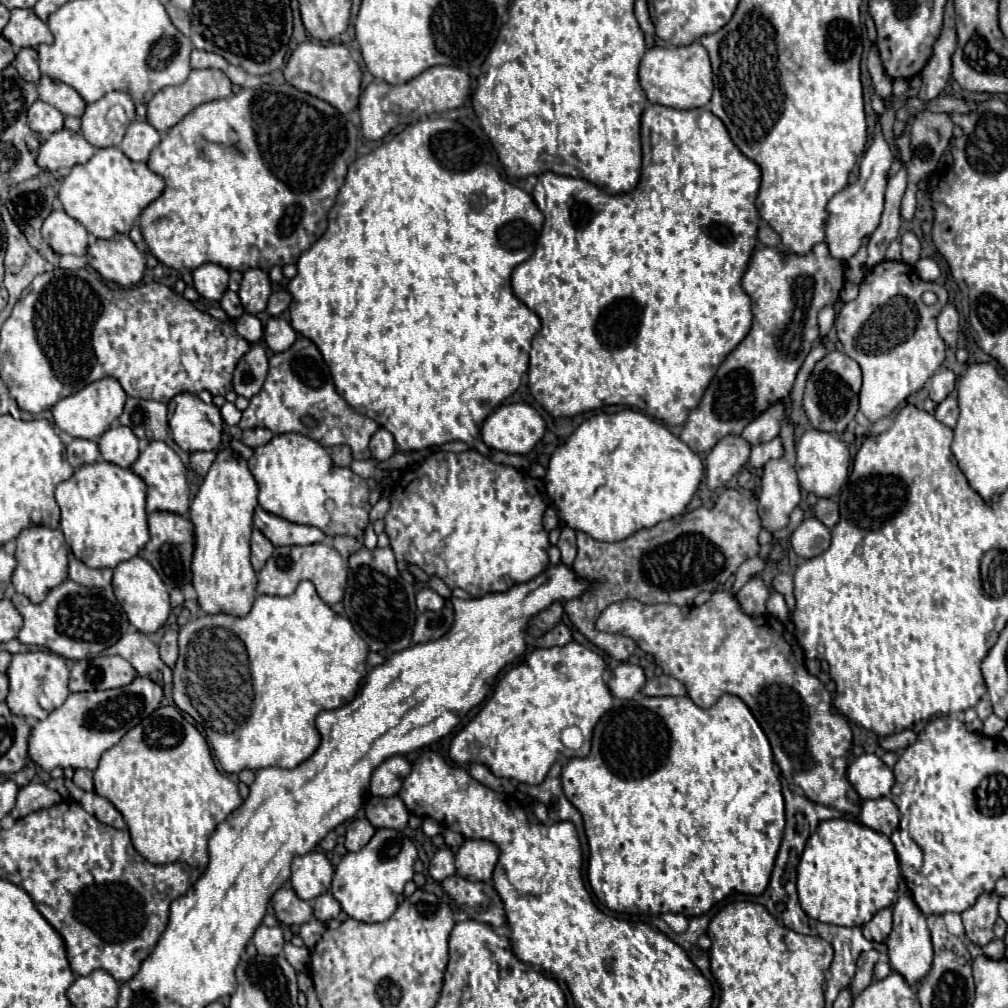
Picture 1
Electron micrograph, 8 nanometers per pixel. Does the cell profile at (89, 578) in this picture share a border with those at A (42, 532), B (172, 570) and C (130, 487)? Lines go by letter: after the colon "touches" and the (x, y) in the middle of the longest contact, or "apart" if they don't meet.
A: touches (67, 566)
B: apart
C: touches (87, 564)

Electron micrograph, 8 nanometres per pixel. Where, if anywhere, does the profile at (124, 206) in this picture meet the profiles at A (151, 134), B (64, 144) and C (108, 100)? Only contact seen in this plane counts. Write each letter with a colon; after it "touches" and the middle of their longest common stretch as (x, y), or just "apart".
A: touches (129, 158)
B: touches (83, 162)
C: touches (107, 146)

